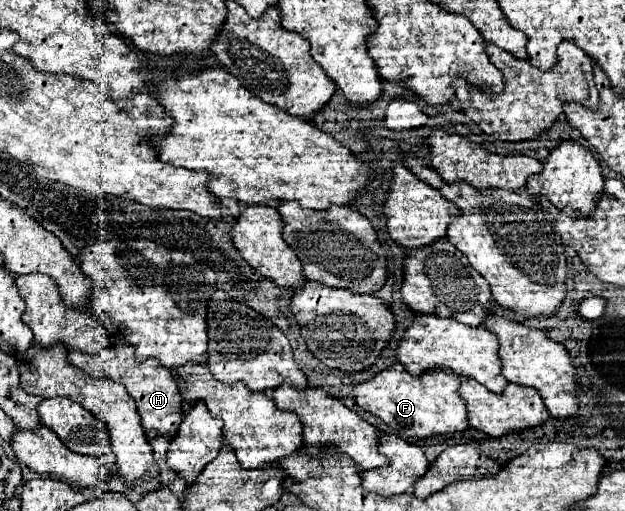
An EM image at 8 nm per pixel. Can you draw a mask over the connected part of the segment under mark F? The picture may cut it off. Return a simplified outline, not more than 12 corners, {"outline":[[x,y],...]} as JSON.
{"outline":[[399,363],[349,387],[363,411],[415,439],[465,431],[459,375]]}

